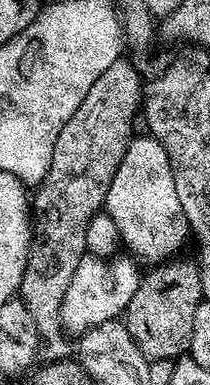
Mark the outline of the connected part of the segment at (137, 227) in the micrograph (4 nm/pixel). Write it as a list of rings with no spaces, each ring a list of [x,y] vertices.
[[[151,135],[133,139],[126,154],[122,158],[122,166],[114,174],[114,182],[110,182],[110,190],[106,194],[104,208],[110,218],[114,218],[114,226],[118,226],[120,243],[129,248],[137,261],[145,260],[148,266],[163,264],[179,257],[184,243],[189,243],[190,229],[186,210],[182,210],[182,202],[178,199],[178,190],[174,186],[174,174],[170,170],[170,158],[166,158],[166,150],[162,150],[159,142]]]

